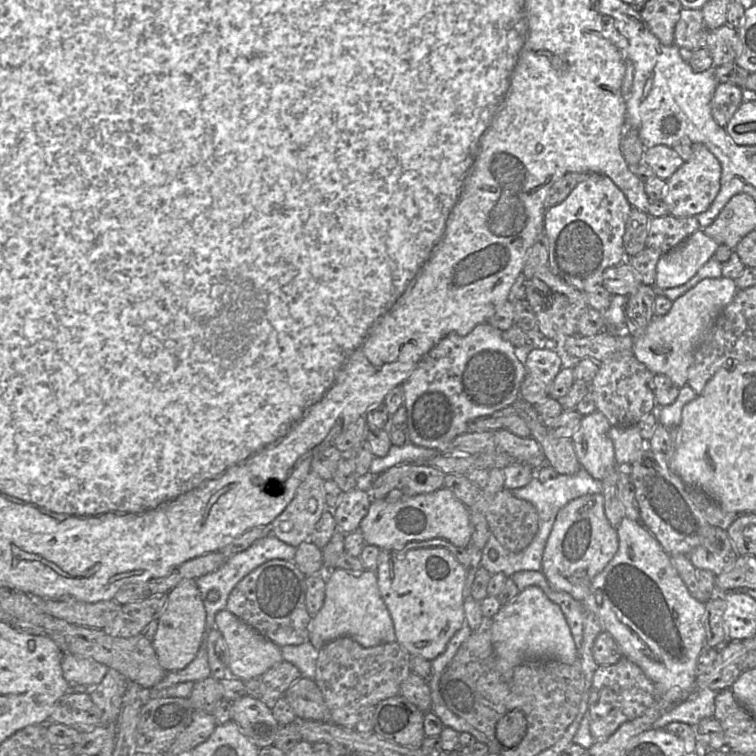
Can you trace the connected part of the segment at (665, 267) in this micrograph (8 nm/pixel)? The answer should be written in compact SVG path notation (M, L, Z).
M703 229L695 231L681 244L664 254L656 266L655 286L659 289L674 288L689 281L708 260L713 258L719 244L707 236Z

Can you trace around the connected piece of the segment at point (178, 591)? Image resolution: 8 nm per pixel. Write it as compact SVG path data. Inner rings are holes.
M195 579L182 580L167 595L152 646L159 664L168 672L181 670L195 659L205 631L206 610Z

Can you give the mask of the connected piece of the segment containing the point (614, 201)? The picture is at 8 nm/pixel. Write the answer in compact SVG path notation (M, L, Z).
M590 173L560 204L545 212L544 232L548 240L548 268L551 273L582 292L601 285L605 270L626 260L623 235L631 208L624 193L609 177Z

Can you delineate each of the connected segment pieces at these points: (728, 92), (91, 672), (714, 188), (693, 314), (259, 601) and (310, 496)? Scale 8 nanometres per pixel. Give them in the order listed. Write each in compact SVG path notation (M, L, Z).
M730 82L719 83L710 102L717 124L725 128L746 98L746 91L742 87Z
M70 653L63 654L61 667L70 690L75 692L87 692L96 687L109 670L109 667L92 658L81 658Z
M703 144L692 145L692 155L689 160L677 169L666 180L666 190L663 201L669 209L669 215L674 217L696 216L708 210L720 190L721 164Z
M705 278L673 301L666 315L654 316L645 332L633 337L633 355L653 374L664 374L678 387L688 381L688 370L698 347L709 336L721 311L733 300L738 288L731 278Z
M294 560L267 561L234 587L226 609L280 648L300 645L309 640L312 618L306 608L306 577Z
M310 471L290 503L269 525L269 533L297 548L309 540L316 523L327 509L324 480Z

